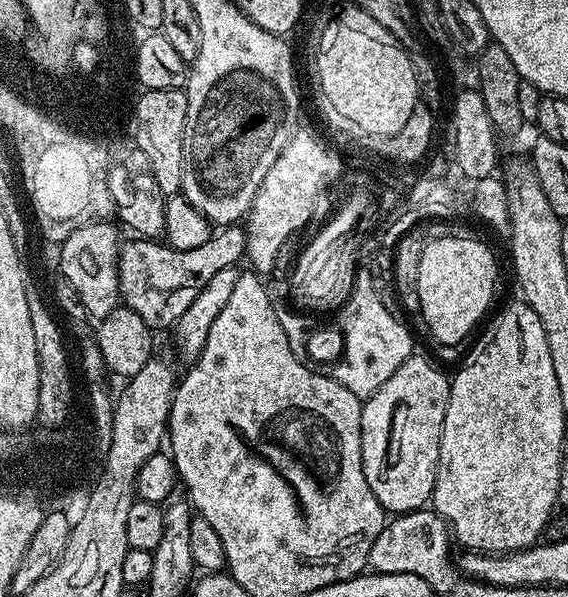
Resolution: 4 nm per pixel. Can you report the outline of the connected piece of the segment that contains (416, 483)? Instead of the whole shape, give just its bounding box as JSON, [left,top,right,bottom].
[360,354,449,514]

